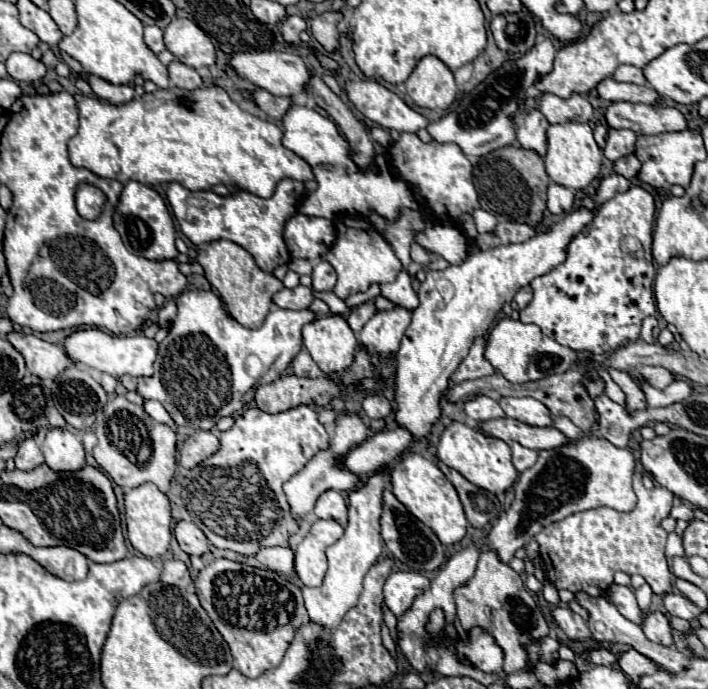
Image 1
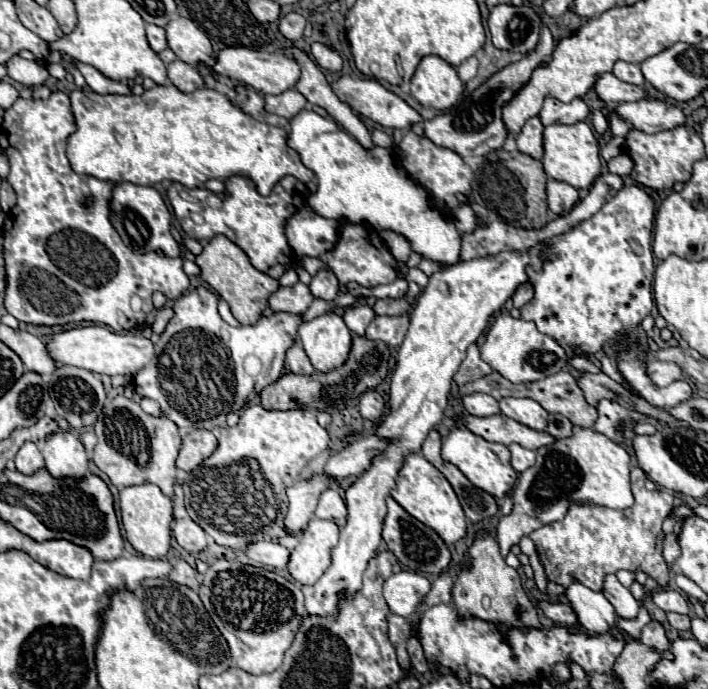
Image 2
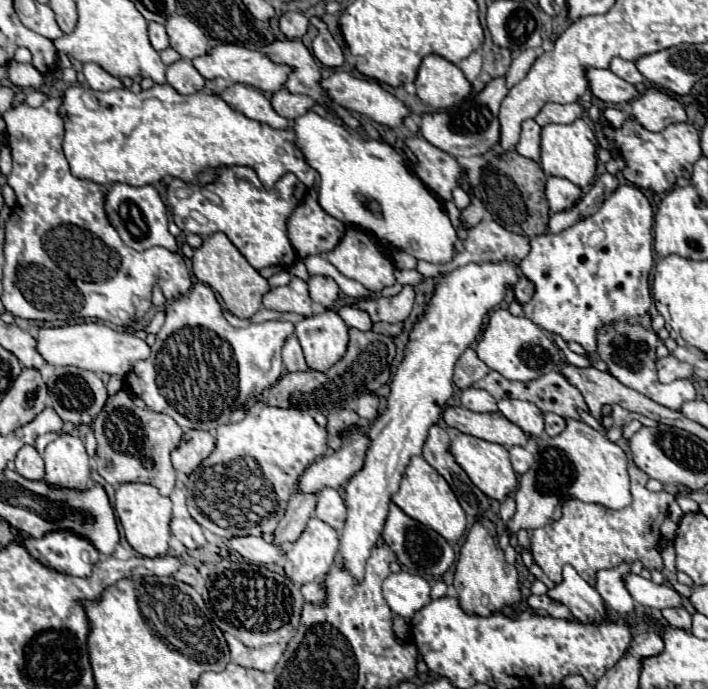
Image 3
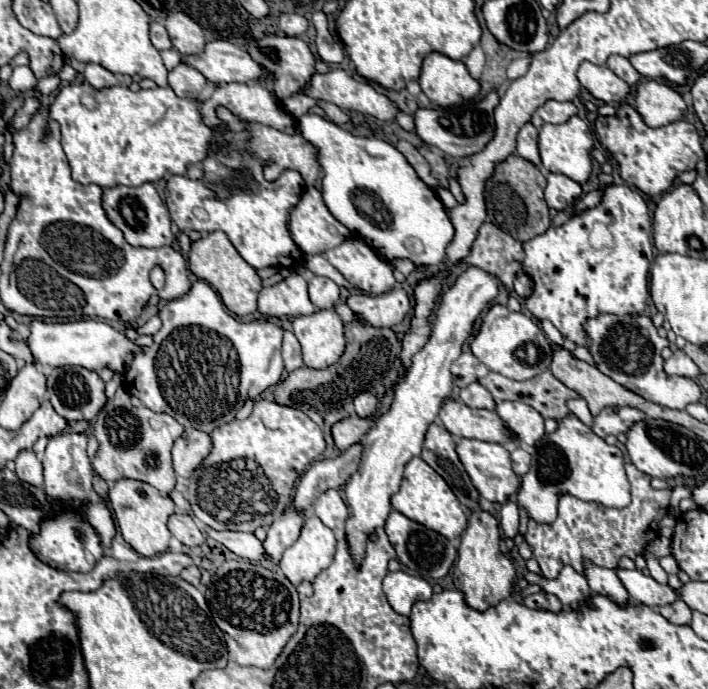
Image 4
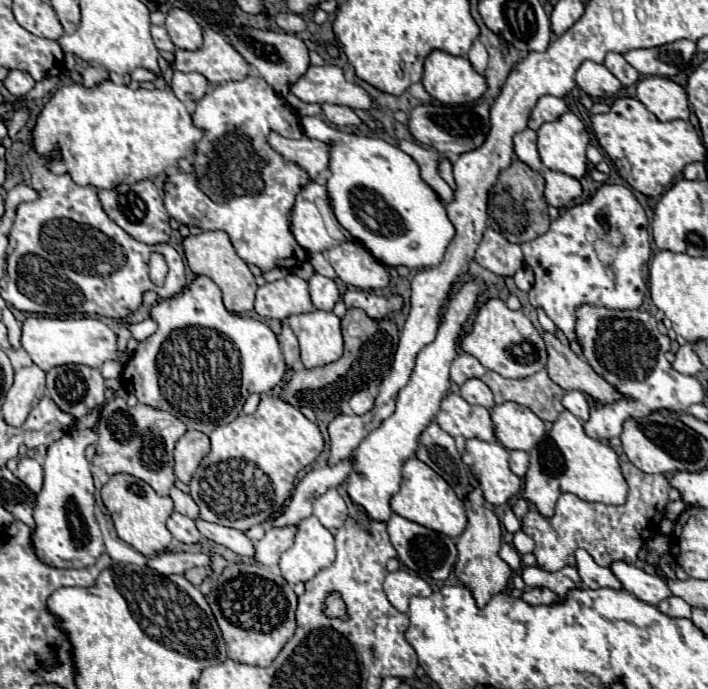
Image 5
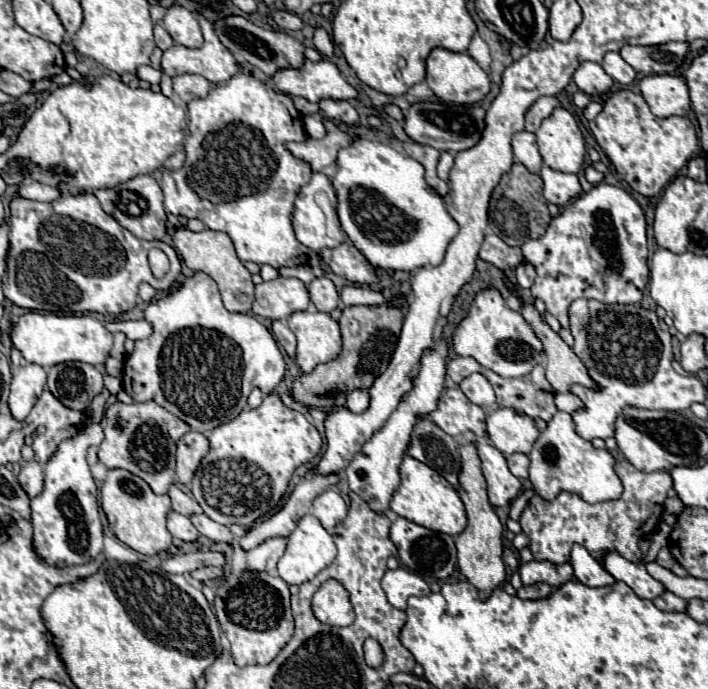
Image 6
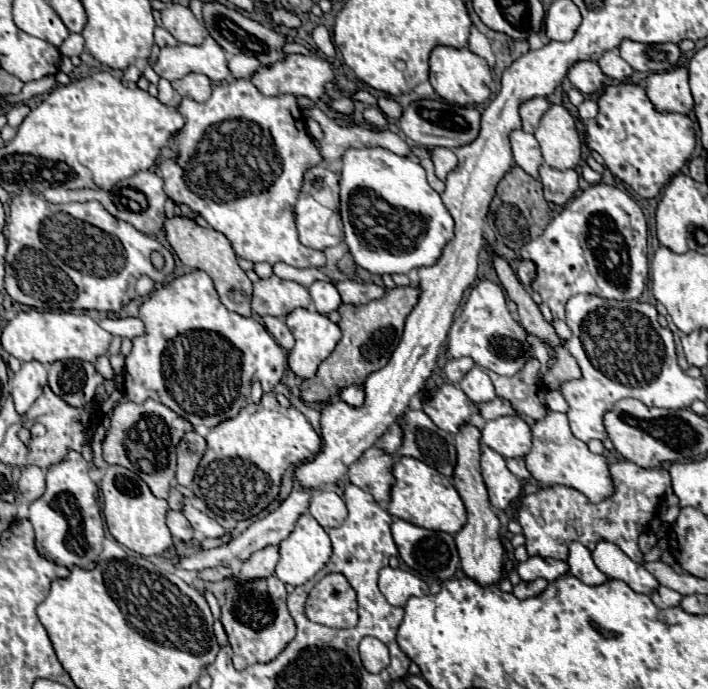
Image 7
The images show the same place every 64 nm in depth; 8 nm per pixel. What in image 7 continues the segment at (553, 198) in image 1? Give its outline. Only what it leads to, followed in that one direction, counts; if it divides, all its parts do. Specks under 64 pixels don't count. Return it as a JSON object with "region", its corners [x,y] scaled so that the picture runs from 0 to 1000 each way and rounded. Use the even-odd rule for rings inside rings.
{"region":[[[774,238],[763,241],[763,264],[768,270],[768,287],[788,299],[797,299],[816,276],[814,247],[785,247]]]}

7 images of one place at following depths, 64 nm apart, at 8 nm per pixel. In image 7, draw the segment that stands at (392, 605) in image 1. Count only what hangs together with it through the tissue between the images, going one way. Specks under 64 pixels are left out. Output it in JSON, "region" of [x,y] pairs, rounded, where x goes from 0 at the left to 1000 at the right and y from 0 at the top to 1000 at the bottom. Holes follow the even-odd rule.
{"region":[[[540,824],[537,827],[537,842],[534,842],[537,859],[554,880],[573,880],[573,871],[579,865],[602,865],[605,862],[605,848],[592,835],[572,826]]]}

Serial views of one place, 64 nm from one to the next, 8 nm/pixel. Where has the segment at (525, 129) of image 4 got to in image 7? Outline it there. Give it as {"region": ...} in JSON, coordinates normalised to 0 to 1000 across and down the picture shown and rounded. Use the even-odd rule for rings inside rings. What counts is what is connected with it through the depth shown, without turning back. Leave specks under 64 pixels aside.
{"region":[[[726,189],[720,194],[720,209],[726,221],[726,235],[749,255],[760,258],[760,241],[766,238],[766,224],[757,200],[737,189]]]}

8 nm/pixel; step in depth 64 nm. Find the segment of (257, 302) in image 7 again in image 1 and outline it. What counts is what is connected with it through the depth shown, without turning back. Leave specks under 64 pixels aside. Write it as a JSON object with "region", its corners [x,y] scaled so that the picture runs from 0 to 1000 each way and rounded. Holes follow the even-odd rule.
{"region":[[[421,412],[418,418],[398,418],[395,424],[387,427],[384,438],[393,444],[393,447],[407,447],[407,450],[429,450],[441,441],[444,435],[444,427],[435,415],[427,415]]]}

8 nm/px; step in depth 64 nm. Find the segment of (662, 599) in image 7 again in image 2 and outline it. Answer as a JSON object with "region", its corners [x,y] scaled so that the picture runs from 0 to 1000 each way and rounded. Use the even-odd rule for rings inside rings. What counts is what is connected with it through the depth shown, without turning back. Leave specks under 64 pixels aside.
{"region":[[[944,888],[941,897],[949,906],[949,911],[955,911],[955,914],[975,914],[975,894],[963,894],[963,891],[955,891],[955,888]]]}

